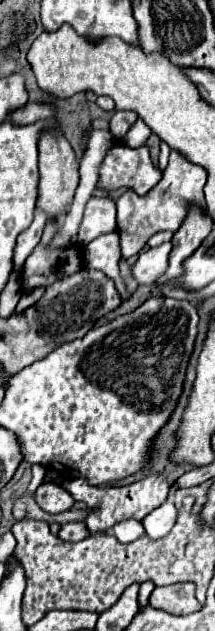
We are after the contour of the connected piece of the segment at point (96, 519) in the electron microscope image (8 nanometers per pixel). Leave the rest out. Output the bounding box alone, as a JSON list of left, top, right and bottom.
[61,475,169,533]

